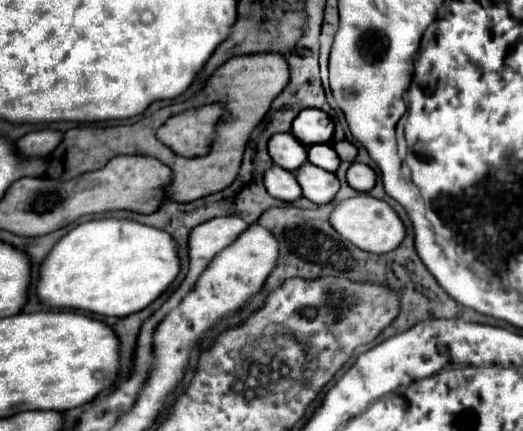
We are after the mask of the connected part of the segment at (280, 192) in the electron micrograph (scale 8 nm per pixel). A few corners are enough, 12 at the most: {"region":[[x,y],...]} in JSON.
{"region":[[271,166],[263,174],[267,192],[283,202],[301,198],[297,178]]}

